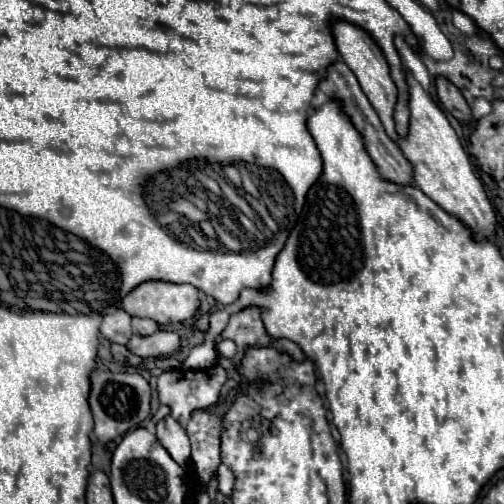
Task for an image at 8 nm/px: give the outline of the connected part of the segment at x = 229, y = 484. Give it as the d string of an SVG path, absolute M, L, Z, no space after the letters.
M220 464L220 480L218 480L218 492L224 494L226 498L232 496L232 488L234 488L234 474L230 472L228 466Z

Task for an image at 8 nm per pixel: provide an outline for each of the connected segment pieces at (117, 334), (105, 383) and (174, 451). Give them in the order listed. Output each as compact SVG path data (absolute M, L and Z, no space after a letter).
M122 308L110 316L104 316L102 326L100 326L100 334L106 336L110 342L116 344L126 344L132 336L132 326L130 326L130 314L124 312Z
M94 370L90 374L92 392L90 392L90 408L94 416L94 436L106 444L126 432L138 428L150 416L150 384L140 374L112 374L110 370Z
M166 416L164 420L160 420L156 424L156 436L158 436L160 444L168 450L168 454L182 468L188 470L188 464L190 464L190 440L188 440L186 430L172 416Z

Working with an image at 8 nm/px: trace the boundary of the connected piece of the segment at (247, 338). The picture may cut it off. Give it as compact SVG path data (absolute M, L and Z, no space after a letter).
M246 308L238 314L232 314L224 332L222 332L222 336L230 338L238 346L238 352L232 358L234 368L238 368L242 364L244 352L248 348L278 348L278 352L288 354L294 362L302 362L302 358L304 358L302 350L294 342L268 338L258 308Z

